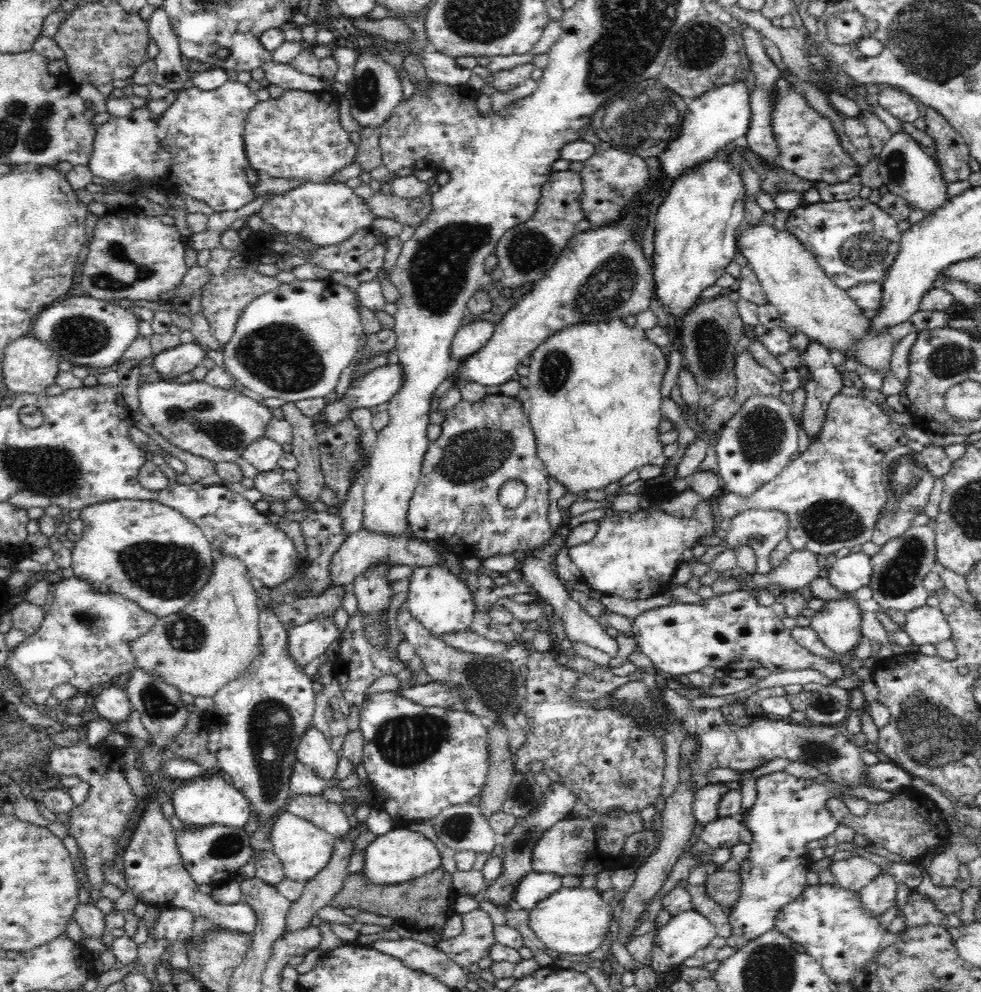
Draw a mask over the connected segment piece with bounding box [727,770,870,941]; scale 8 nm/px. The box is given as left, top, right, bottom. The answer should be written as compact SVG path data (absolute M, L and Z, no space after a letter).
M785 770L763 775L757 778L756 782L756 802L754 802L754 806L750 810L746 810L742 814L741 821L741 824L751 830L753 840L749 844L748 856L740 863L738 870L741 876L740 898L736 900L734 906L727 909L728 919L732 929L734 929L734 935L744 937L746 941L756 940L762 934L766 934L768 930L773 930L780 910L783 910L784 906L799 898L800 894L803 894L804 890L808 888L806 872L810 870L812 860L809 857L809 850L806 849L806 844L811 840L820 840L824 836L832 834L836 827L840 825L832 813L826 809L826 801L838 794L838 797L848 803L848 807L854 815L863 815L870 804L863 798L850 797L846 794L847 785L842 782L828 780L819 784L813 781L812 778L810 780L796 778Z

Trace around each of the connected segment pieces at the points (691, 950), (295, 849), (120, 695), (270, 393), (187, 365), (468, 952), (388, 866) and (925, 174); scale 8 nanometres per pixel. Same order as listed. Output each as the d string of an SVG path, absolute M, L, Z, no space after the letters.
M697 911L675 915L652 939L651 967L657 974L673 972L716 936L716 928Z
M282 810L275 816L269 844L280 859L285 878L307 883L328 864L336 839L314 823Z
M105 685L104 689L94 698L94 707L101 718L113 724L128 720L133 711L126 691L114 685Z
M330 277L316 280L300 280L295 279L290 283L280 283L274 290L268 291L266 294L260 295L258 298L253 298L240 313L238 317L234 334L232 338L224 345L223 359L226 365L227 372L242 385L250 390L254 390L256 394L260 394L263 398L282 398L288 402L296 402L307 398L322 398L330 392L334 392L342 370L347 368L350 362L354 360L356 352L358 352L358 340L363 332L358 305L360 304L357 293L342 284L335 283Z
M192 341L157 354L153 358L152 366L158 374L176 378L181 374L190 372L195 366L201 364L205 356L206 349L204 346Z
M478 908L462 914L464 932L446 941L440 940L435 947L447 954L452 963L467 970L472 964L488 958L490 948L497 944L495 926L490 916Z
M397 824L390 832L377 836L364 848L364 866L362 871L370 879L370 883L378 885L402 884L414 881L415 878L438 870L442 866L442 856L434 842L422 833L408 829L405 824Z
M899 131L891 134L878 159L879 173L887 192L907 200L913 210L926 212L927 215L932 214L950 200L950 196L946 193L946 181L942 178L933 157L926 155L922 146L908 133Z

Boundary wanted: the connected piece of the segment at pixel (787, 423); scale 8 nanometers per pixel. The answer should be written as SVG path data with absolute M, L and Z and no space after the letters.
M752 396L748 398L737 413L721 428L722 436L714 451L717 453L717 468L723 491L734 493L740 497L750 497L764 484L771 482L792 461L792 454L798 449L797 423L793 413L782 399L775 396Z

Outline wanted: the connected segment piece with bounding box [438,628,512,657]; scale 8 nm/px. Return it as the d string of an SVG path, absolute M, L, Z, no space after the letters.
M469 628L465 631L454 631L440 635L438 640L444 642L452 648L463 650L470 654L478 654L484 656L501 655L504 650L510 648L512 644L502 644L501 642L492 642Z

